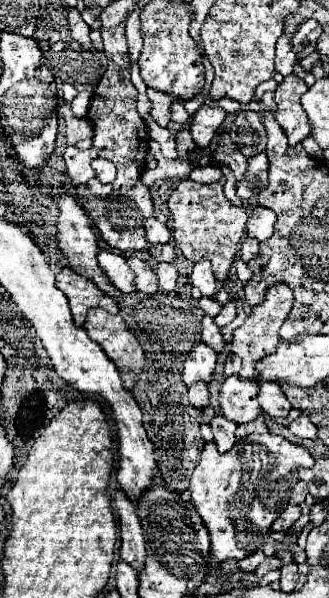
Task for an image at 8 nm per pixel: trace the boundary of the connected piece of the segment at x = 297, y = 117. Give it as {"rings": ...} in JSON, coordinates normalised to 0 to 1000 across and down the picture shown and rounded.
{"rings":[[[900,124],[869,127],[833,151],[839,167],[839,201],[863,214],[875,237],[906,241],[948,224],[948,211],[924,181],[912,174],[912,161],[936,151],[918,130]]]}

